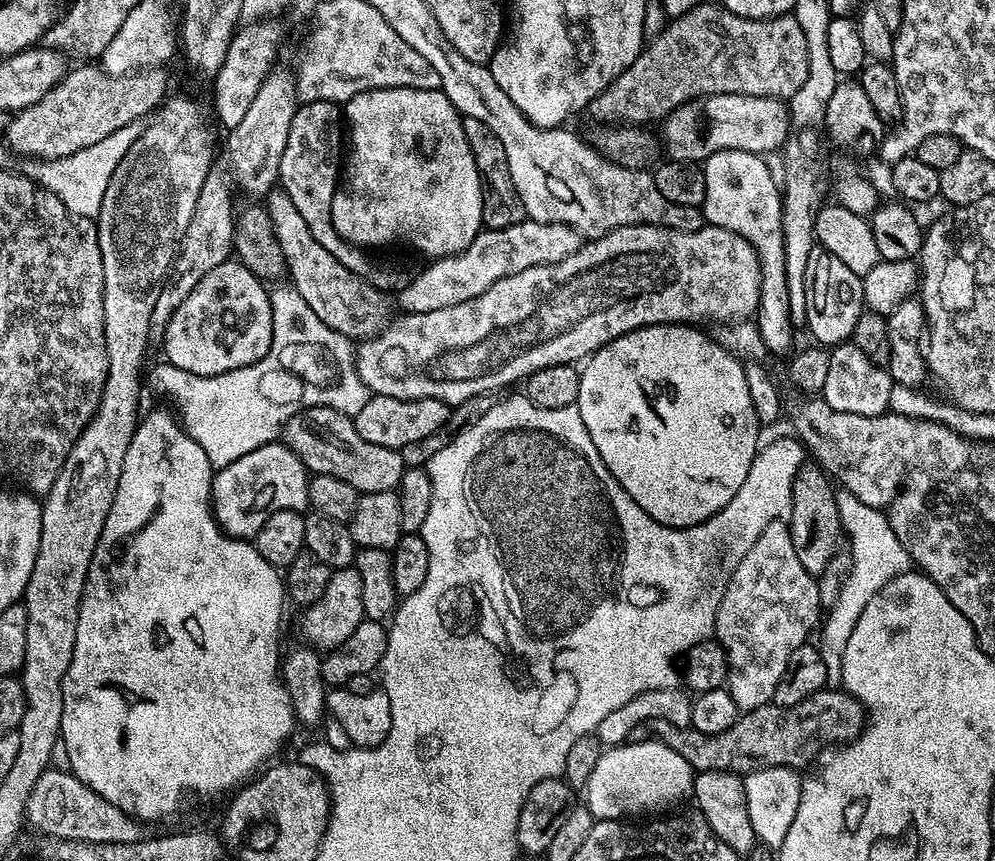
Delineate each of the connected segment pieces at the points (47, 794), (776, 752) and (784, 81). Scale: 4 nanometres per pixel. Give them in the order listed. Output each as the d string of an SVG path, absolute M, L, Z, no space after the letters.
M49 770L40 775L38 782L34 782L34 790L30 790L24 807L24 815L27 823L32 823L41 832L41 837L53 840L121 844L122 842L138 842L145 839L146 836L145 825L141 821L128 816L122 810L118 810L118 806L114 806L98 794L94 794L94 790L90 790L90 786L86 786L68 770Z
M821 690L810 694L810 698L802 698L802 702L794 702L794 706L778 706L771 703L737 715L736 720L724 732L700 732L691 726L679 728L662 718L650 718L643 724L634 726L634 730L630 730L628 740L640 744L643 740L656 739L658 743L670 746L674 754L682 754L682 758L686 758L686 762L690 762L690 766L696 772L718 770L745 774L744 772L752 771L755 773L761 768L804 770L825 748L847 744L849 740L856 739L863 732L865 723L866 709L859 700L855 700L851 694L843 690Z
M701 2L681 16L669 19L661 33L647 41L639 58L610 86L606 86L588 103L587 115L608 126L644 126L647 120L663 121L672 109L688 100L699 100L714 94L746 94L790 98L806 82L806 38L795 15L775 16L769 20L742 18L727 12L719 3Z

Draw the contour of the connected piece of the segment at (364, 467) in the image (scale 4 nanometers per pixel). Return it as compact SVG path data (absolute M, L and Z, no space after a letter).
M336 406L329 408L300 408L293 411L292 417L284 426L282 443L304 463L309 473L317 476L342 478L350 482L357 493L396 492L404 473L404 463L399 451L386 446L374 446L358 434L356 421L351 415L339 412Z

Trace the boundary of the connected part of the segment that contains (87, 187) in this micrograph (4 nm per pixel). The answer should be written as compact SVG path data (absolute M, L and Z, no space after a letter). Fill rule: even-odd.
M133 125L122 126L122 130L114 130L102 142L94 142L94 146L86 146L74 154L66 154L66 158L54 158L53 160L37 160L24 158L19 161L18 171L22 176L29 176L35 184L40 184L50 194L54 194L66 206L66 210L73 212L75 216L95 220L102 206L102 198L106 186L112 177L112 171L118 166L121 158L122 143L133 139Z

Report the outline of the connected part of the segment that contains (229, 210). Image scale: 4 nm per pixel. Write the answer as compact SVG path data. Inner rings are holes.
M273 70L262 82L258 94L254 94L254 102L246 106L246 115L242 117L242 122L238 126L227 129L228 141L224 144L224 156L228 159L229 172L219 172L213 170L209 172L206 182L202 182L202 190L198 190L198 202L194 206L194 214L190 214L190 226L186 226L186 234L180 243L180 251L176 254L176 260L172 263L172 268L168 272L168 277L164 280L162 290L158 290L158 299L154 301L154 310L150 313L150 341L163 341L166 326L170 326L170 318L174 316L174 310L190 298L190 290L214 270L214 266L222 266L233 255L234 249L232 239L236 229L237 205L232 205L232 180L245 192L248 198L264 198L273 191L280 174L280 163L282 162L282 150L286 150L286 138L290 132L290 122L294 118L298 107L298 88L283 76L279 70Z

